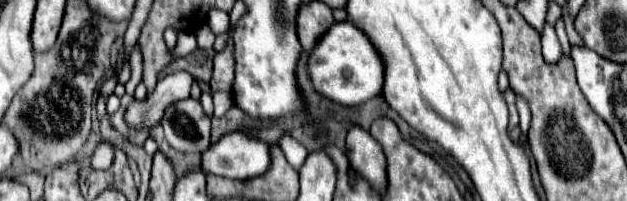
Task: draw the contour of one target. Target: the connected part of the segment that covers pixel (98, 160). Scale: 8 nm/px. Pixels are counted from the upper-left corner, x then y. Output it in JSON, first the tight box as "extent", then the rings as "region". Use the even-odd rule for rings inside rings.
{"extent":[91,141,115,169],"region":[[[105,141],[103,145],[97,147],[97,151],[91,159],[91,167],[93,169],[109,169],[113,159],[115,159],[115,147],[109,141]]]}

